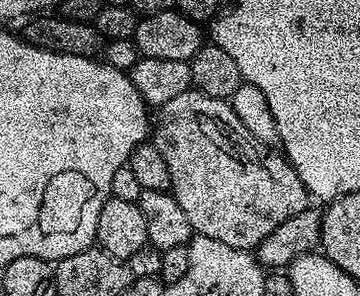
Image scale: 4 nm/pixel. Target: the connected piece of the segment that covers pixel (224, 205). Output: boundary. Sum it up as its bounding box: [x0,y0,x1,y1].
[150,89,310,251]

